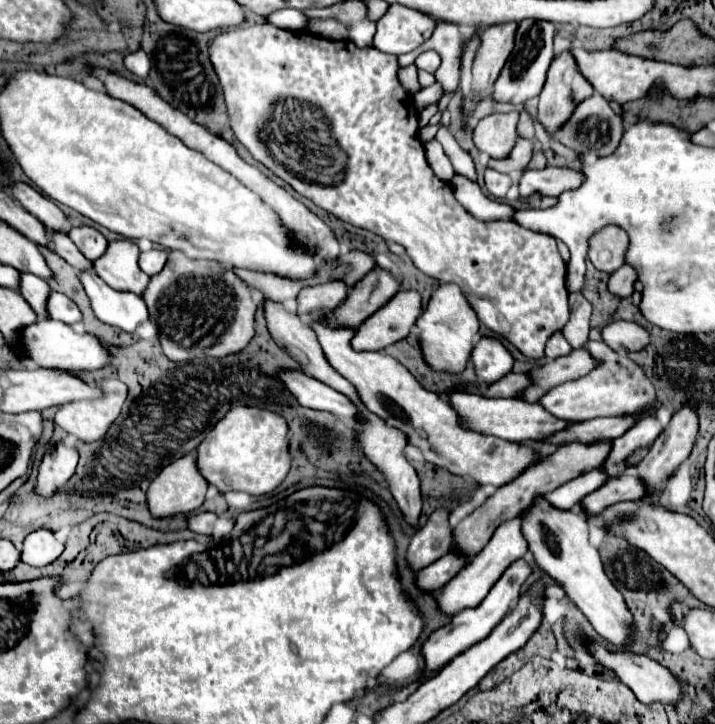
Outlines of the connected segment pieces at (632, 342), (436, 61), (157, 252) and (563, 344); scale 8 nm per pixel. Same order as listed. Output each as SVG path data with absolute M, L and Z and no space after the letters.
M613 321L601 331L603 343L613 351L641 351L649 343L649 333L631 321Z
M425 51L425 53L421 53L419 57L417 57L417 67L419 69L425 69L425 71L429 71L429 73L435 73L437 69L439 69L439 65L441 65L441 57L435 53L435 51Z
M151 249L139 255L139 267L147 275L157 275L165 267L165 263L167 263L167 251L163 249Z
M557 331L553 333L549 339L547 339L547 345L545 345L545 355L549 359L555 359L555 357L561 357L561 355L567 355L571 351L571 345L565 341L563 333Z

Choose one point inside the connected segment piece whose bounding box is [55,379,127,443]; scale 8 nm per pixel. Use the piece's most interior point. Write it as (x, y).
(89, 421)

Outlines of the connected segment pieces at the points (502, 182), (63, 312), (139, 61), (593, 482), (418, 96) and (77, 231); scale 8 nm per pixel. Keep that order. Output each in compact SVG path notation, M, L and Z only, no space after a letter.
M487 169L485 171L485 187L487 191L493 195L493 197L505 197L509 187L511 187L511 177L505 175L505 173L499 173L499 171L491 171Z
M53 291L49 297L49 315L51 315L51 319L57 319L57 321L63 321L69 325L83 321L79 307L73 301L69 301L67 295L61 295L57 291Z
M135 51L135 53L129 53L127 57L125 57L125 65L127 65L127 69L131 71L131 73L135 73L137 77L141 77L141 79L145 79L147 75L149 75L149 71L151 71L151 63L149 63L149 57L145 55L145 51Z
M601 467L579 475L577 479L571 479L569 483L557 487L555 491L547 493L547 501L559 509L573 509L585 495L589 495L591 491L595 491L597 487L601 487L601 483L607 481L607 475L601 471Z
M435 83L432 86L427 87L427 89L421 89L421 91L414 94L413 102L419 111L423 111L425 107L433 105L433 103L442 96L442 92L442 86Z
M73 227L69 231L69 239L79 247L79 251L87 257L87 259L99 259L103 255L103 251L107 249L107 239L103 237L101 231L93 229L93 227Z

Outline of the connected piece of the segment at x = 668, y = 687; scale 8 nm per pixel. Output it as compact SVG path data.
M589 645L589 651L591 655L601 663L605 665L607 669L613 669L619 679L633 689L633 693L637 695L637 699L641 703L663 703L663 705L677 705L681 703L683 699L683 687L681 687L681 681L663 665L659 665L657 661L649 659L647 655L635 655L635 653L629 653L629 651L621 651L621 653L611 653L607 651L603 645Z

